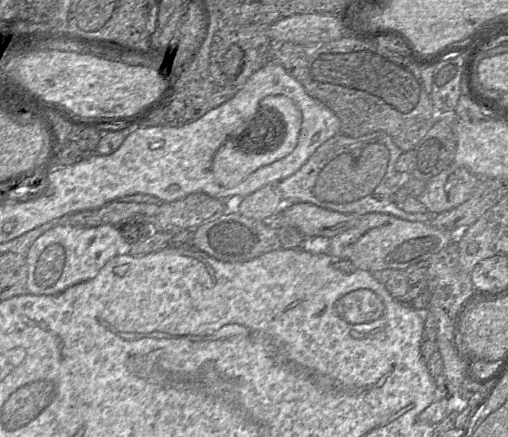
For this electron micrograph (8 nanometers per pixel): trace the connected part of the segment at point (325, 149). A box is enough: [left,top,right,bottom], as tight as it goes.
[276,131,433,222]

